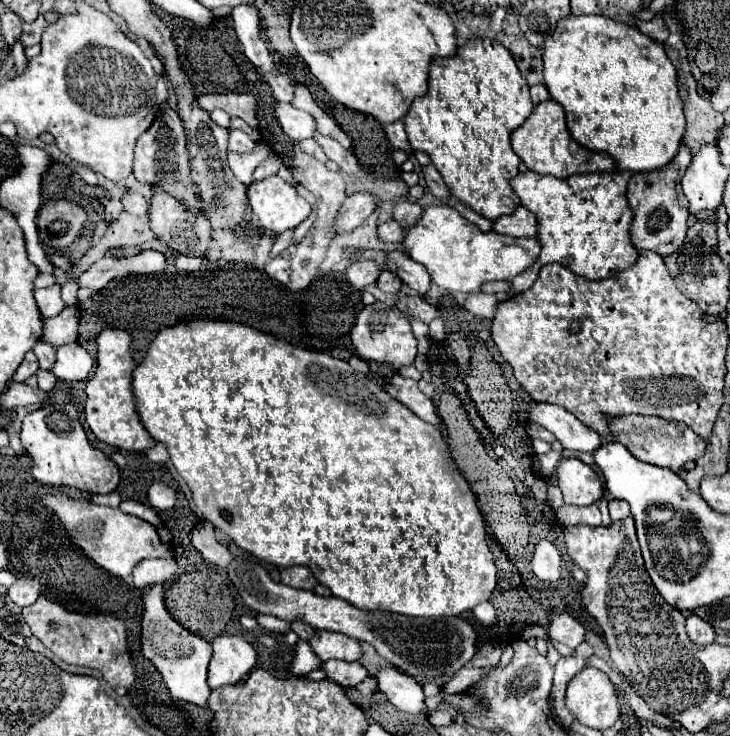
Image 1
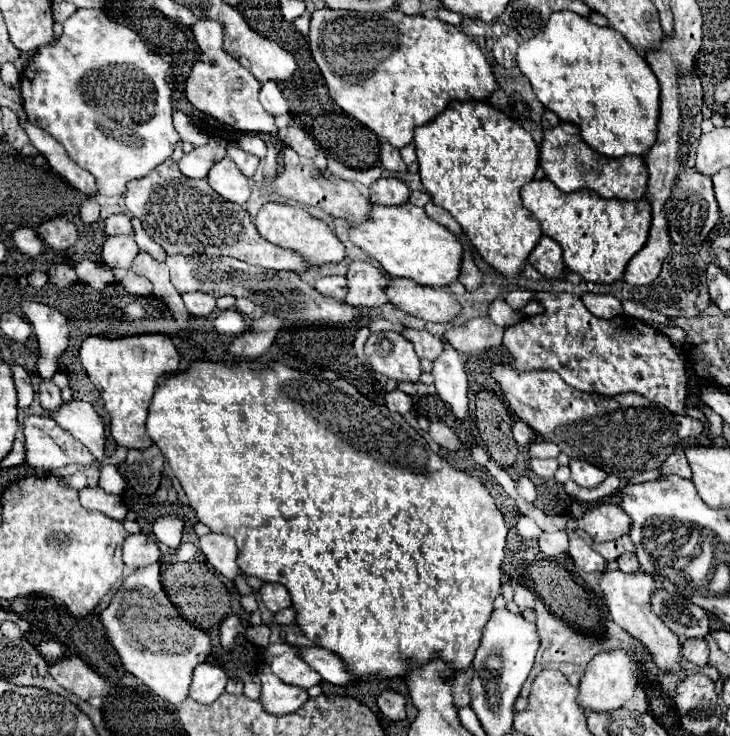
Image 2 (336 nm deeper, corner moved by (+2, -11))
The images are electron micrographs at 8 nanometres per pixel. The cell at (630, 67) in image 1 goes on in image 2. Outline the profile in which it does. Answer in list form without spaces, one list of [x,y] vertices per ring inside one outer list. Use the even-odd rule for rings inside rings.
[[[563,10],[553,12],[551,20],[547,22],[547,28],[523,42],[517,50],[517,64],[521,72],[529,78],[535,96],[541,100],[541,104],[555,112],[561,120],[575,122],[581,128],[583,140],[599,154],[607,158],[621,158],[627,154],[643,156],[649,152],[657,140],[657,120],[659,120],[659,82],[649,64],[643,60],[643,56],[613,28],[601,28],[593,22],[577,16],[575,12]],[[651,98],[653,108],[631,108],[629,100],[647,100]]]

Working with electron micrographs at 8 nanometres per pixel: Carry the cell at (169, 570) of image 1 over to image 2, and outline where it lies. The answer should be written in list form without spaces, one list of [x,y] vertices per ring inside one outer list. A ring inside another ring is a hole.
[[[131,534],[125,544],[123,544],[123,562],[137,570],[137,568],[145,568],[153,562],[159,560],[159,548],[157,542],[153,540],[153,536],[147,534]]]

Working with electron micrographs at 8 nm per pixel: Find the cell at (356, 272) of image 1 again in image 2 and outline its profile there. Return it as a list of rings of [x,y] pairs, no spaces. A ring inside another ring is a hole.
[[[323,276],[323,278],[315,280],[313,286],[319,292],[323,292],[325,296],[331,296],[331,298],[335,298],[339,302],[343,302],[345,296],[347,296],[347,280],[345,280],[345,276]]]

